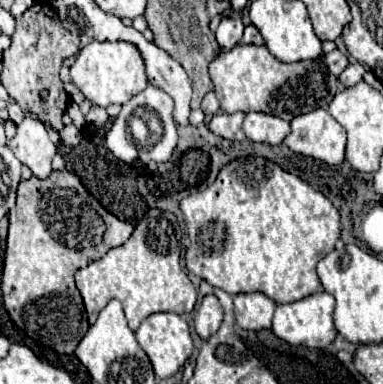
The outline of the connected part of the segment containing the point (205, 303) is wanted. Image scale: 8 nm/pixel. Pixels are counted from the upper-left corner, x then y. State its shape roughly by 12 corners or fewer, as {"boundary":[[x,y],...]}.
{"boundary":[[205,295],[195,311],[201,339],[213,335],[223,321],[215,295]]}

